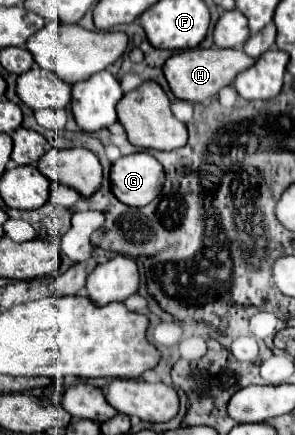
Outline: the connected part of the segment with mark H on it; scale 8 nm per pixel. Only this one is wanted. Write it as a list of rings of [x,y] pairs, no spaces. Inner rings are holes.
[[[192,48],[170,56],[164,64],[164,76],[176,98],[186,102],[204,102],[206,98],[218,96],[220,88],[230,86],[234,78],[244,70],[254,66],[254,58],[244,54],[244,50],[222,50],[222,48]]]

